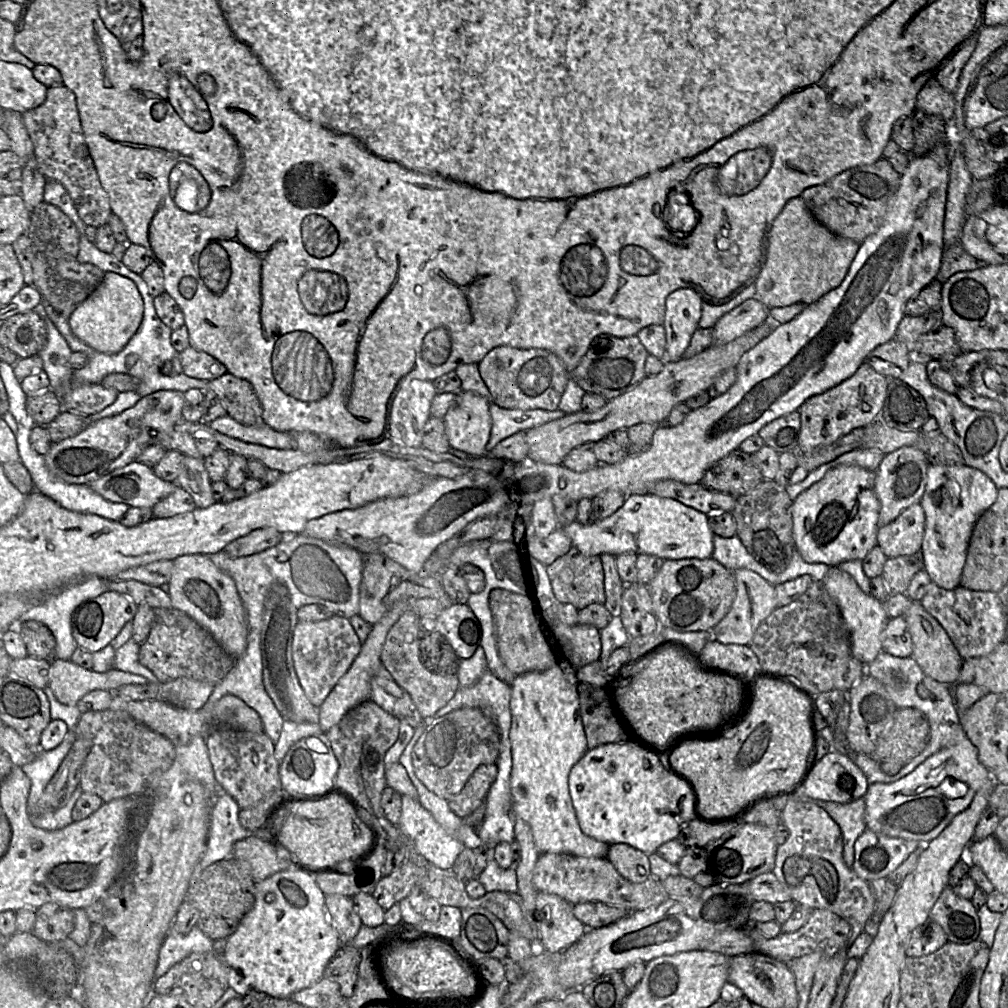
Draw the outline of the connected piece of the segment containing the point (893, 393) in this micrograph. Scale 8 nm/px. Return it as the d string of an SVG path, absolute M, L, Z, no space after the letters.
M890 379L880 419L900 431L919 430L930 414L923 396L901 379Z

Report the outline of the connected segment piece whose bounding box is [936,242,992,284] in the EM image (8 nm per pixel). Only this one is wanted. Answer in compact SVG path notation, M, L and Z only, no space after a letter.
M959 242L948 248L944 248L940 270L936 279L943 284L958 272L976 270L987 265L992 264L988 264L971 256Z

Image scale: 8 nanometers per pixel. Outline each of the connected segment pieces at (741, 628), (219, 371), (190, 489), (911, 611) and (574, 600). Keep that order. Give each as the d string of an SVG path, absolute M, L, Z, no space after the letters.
M741 568L733 572L736 596L725 617L712 629L712 636L723 644L750 645L759 625L778 607L775 586L758 573Z
M191 346L180 352L179 357L184 374L191 378L211 381L227 372L219 360Z
M185 455L176 483L194 499L197 508L208 508L217 501L212 494L212 481L204 466L204 458Z
M912 601L904 618L913 642L911 657L917 662L924 674L941 683L948 685L956 684L963 659L943 627L924 609L920 601Z
M573 548L556 559L552 563L552 569L561 583L562 603L572 604L579 610L594 603L605 604L605 574L600 556L586 556Z

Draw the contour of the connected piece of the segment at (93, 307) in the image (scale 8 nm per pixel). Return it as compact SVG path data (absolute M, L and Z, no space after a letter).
M105 272L99 286L74 310L68 319L73 334L92 349L108 354L121 351L138 331L144 315L144 301L129 278Z

